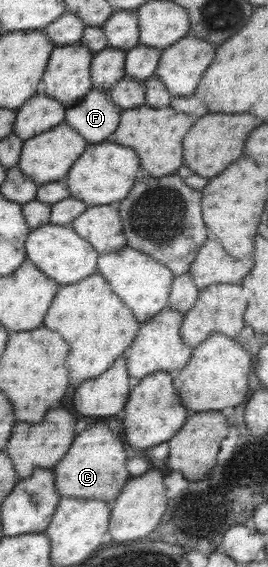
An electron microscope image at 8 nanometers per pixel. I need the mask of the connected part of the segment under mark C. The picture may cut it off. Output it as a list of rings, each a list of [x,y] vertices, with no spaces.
[[[97,423],[93,427],[87,427],[83,433],[79,433],[73,445],[69,447],[67,455],[51,468],[55,476],[55,489],[63,498],[99,500],[111,505],[131,478],[126,466],[127,462],[123,441],[111,431],[107,423]]]

